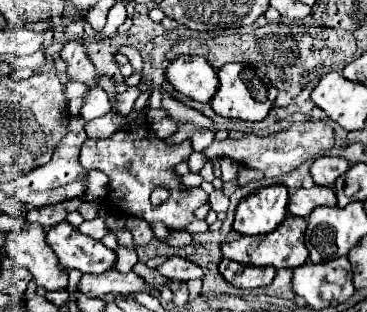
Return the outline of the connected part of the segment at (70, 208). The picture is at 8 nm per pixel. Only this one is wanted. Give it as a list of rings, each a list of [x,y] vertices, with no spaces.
[[[74,198],[74,200],[62,202],[58,206],[44,206],[42,210],[30,210],[26,214],[26,218],[28,218],[28,222],[36,222],[42,228],[48,230],[50,226],[56,226],[58,222],[64,222],[66,220],[66,214],[78,210],[78,206],[80,206],[80,200]]]

